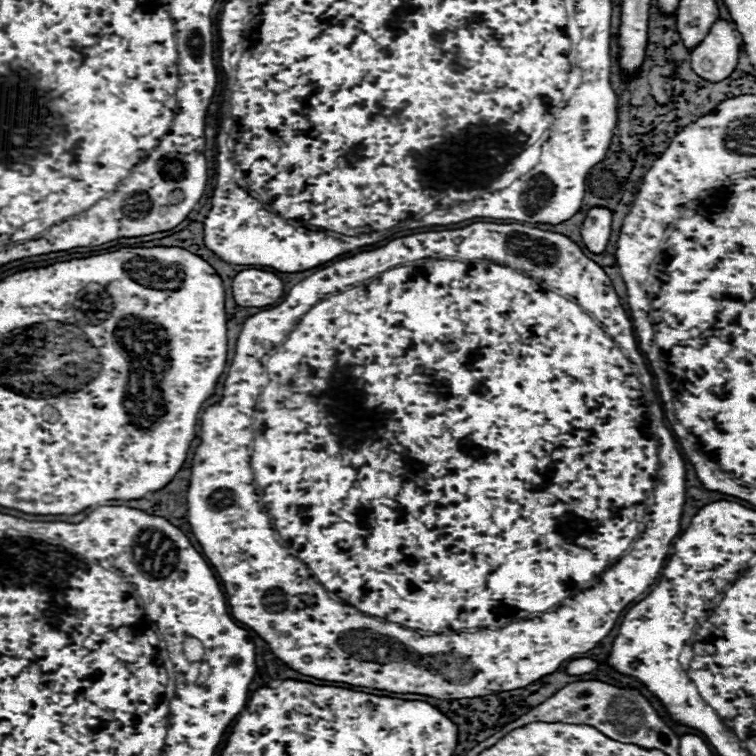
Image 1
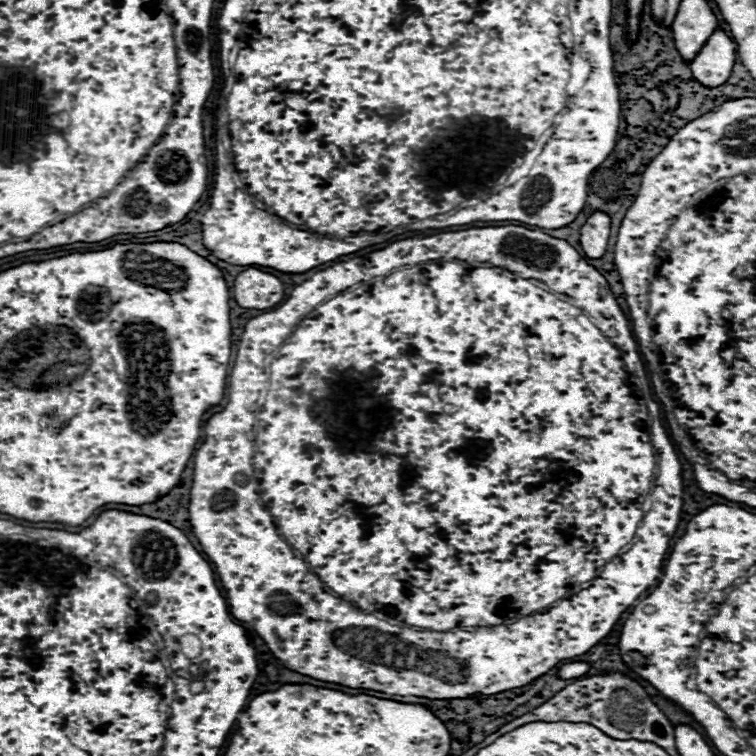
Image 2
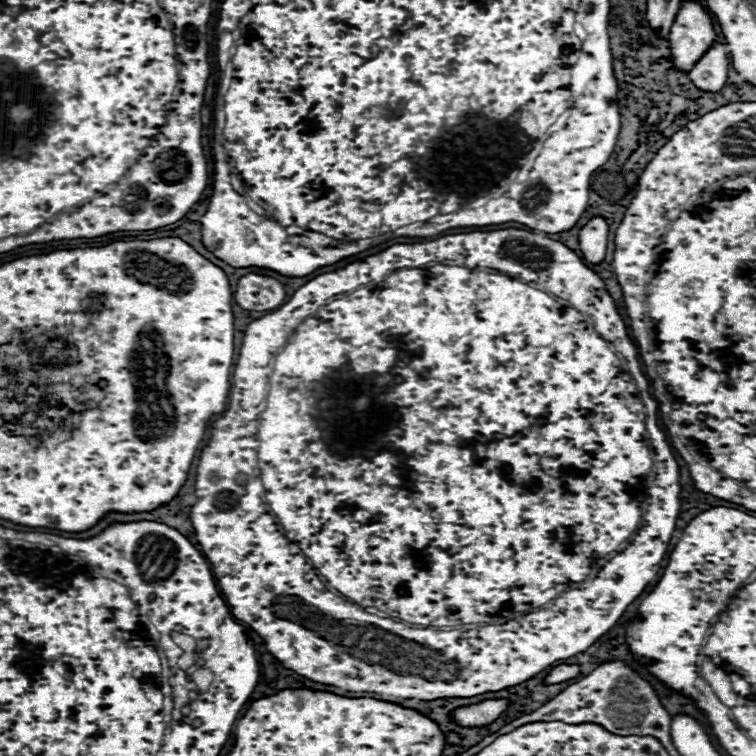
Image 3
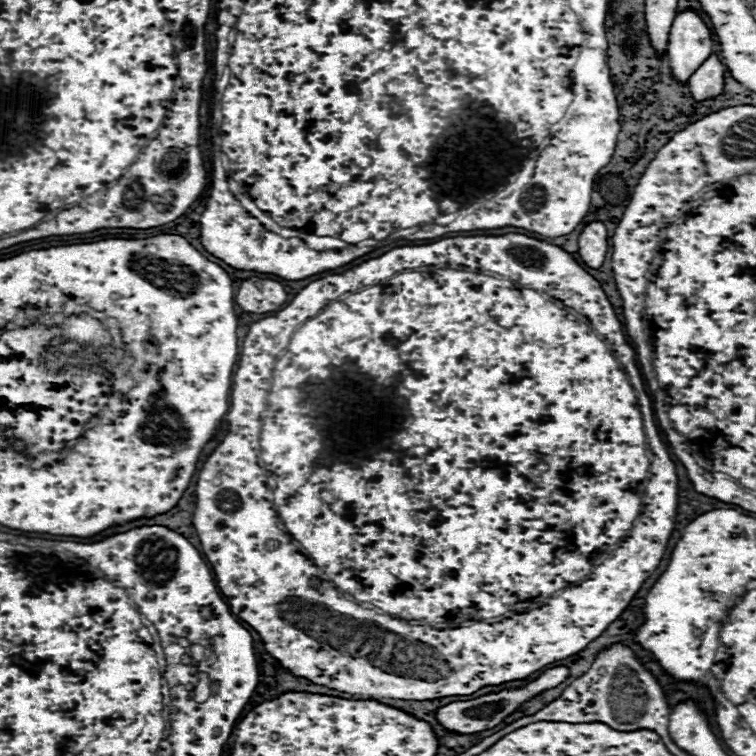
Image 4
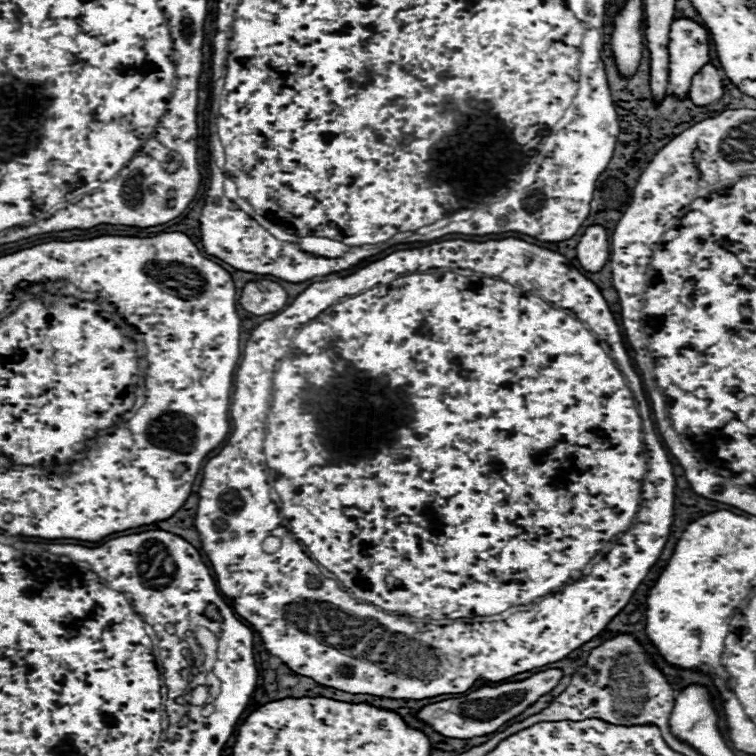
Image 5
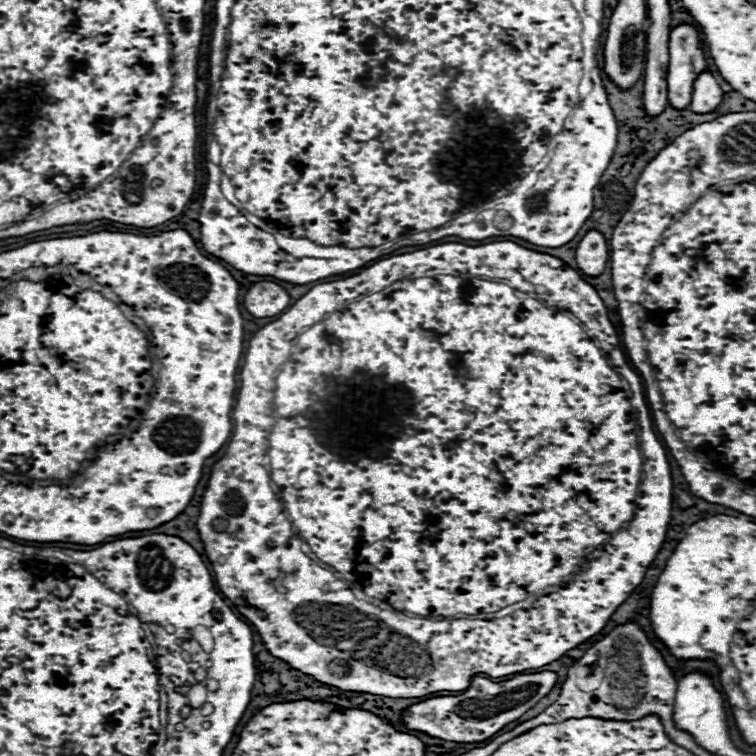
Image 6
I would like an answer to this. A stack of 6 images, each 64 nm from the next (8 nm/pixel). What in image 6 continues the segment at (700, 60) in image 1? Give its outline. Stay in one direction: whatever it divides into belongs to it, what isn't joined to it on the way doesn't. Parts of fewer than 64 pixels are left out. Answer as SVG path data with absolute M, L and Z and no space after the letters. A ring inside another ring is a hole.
M702 72L692 88L692 102L690 110L698 114L706 114L716 110L722 104L722 90L716 82L716 78L710 72Z

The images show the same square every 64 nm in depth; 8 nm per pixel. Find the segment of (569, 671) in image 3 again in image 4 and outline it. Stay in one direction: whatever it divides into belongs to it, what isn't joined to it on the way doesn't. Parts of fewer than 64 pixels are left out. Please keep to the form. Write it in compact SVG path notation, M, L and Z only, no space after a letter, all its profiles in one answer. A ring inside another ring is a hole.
M556 666L556 668L550 668L546 672L542 672L536 680L532 680L530 684L526 686L520 686L520 688L506 688L506 690L500 690L500 692L492 692L492 694L484 694L484 696L476 696L472 700L460 700L460 702L450 702L438 710L434 710L434 716L438 720L438 724L448 730L448 732L454 732L454 734L476 734L476 732L484 732L484 730L490 730L494 726L498 726L506 716L510 716L512 712L516 712L526 700L534 698L536 694L544 692L544 690L550 690L550 688L556 688L560 682L564 682L568 676L568 668L564 666Z

